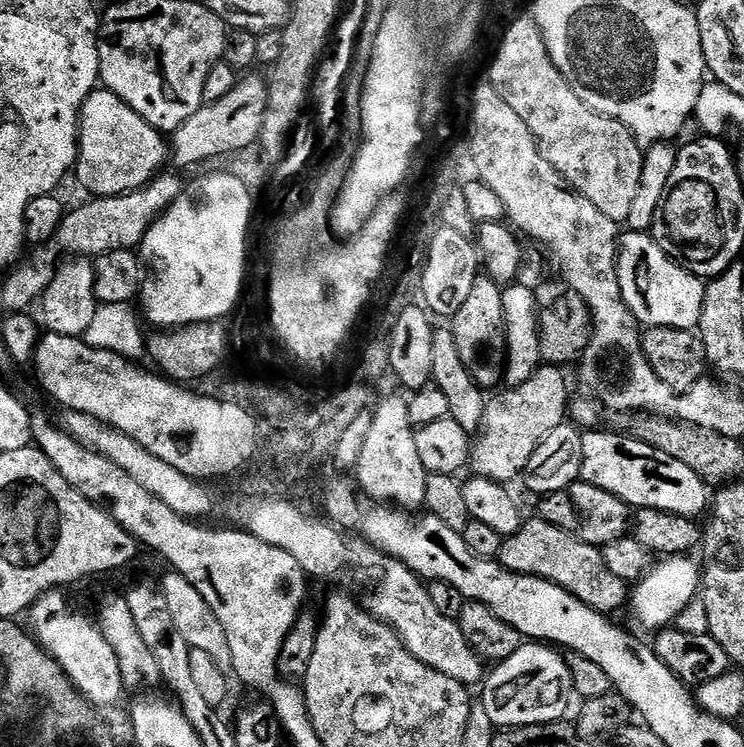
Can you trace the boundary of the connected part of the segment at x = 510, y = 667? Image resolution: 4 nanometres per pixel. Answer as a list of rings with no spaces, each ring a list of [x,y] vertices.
[[[540,642],[523,643],[510,658],[499,661],[493,668],[483,681],[480,700],[493,727],[503,730],[548,724],[568,714],[570,700],[574,698],[573,682],[565,657],[553,647]]]

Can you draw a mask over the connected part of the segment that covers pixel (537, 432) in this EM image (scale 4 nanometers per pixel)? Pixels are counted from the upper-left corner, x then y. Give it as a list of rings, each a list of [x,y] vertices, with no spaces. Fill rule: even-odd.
[[[542,366],[522,386],[505,387],[484,405],[484,418],[475,437],[470,457],[470,468],[475,475],[498,484],[507,485],[528,467],[530,458],[538,446],[558,426],[565,423],[570,412],[568,380],[560,366]]]

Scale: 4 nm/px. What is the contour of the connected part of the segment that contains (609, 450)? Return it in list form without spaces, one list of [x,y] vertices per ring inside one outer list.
[[[588,430],[582,436],[580,474],[583,483],[617,496],[632,510],[652,508],[656,512],[671,512],[677,518],[700,518],[696,516],[703,512],[705,515],[710,504],[710,488],[701,476],[690,470],[690,466],[631,435],[615,436],[612,432],[600,431]]]

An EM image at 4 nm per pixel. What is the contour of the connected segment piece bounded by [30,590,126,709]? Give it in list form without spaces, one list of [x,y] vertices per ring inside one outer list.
[[[53,590],[32,605],[30,617],[32,616],[31,631],[34,639],[62,666],[64,673],[72,679],[73,686],[84,695],[89,704],[97,709],[104,708],[107,704],[116,704],[120,700],[120,691],[125,691],[126,688],[116,652],[110,642],[106,642],[99,627],[93,621],[91,624],[82,613],[75,612],[64,595],[63,591]]]

